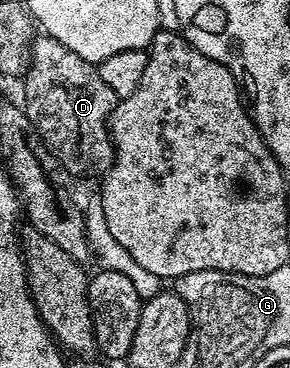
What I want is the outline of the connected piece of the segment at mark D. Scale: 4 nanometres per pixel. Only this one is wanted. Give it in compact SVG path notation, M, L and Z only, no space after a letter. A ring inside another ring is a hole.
M36 36L32 39L32 55L23 82L22 105L28 111L32 127L65 170L73 176L81 174L84 180L96 180L107 174L116 158L108 119L118 99L103 82L99 69L82 60L78 52L70 52L66 44L47 36Z

